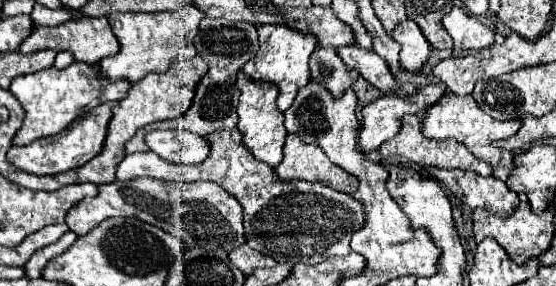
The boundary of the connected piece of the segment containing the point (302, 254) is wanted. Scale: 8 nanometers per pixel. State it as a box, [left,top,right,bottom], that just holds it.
[117,130,363,264]

